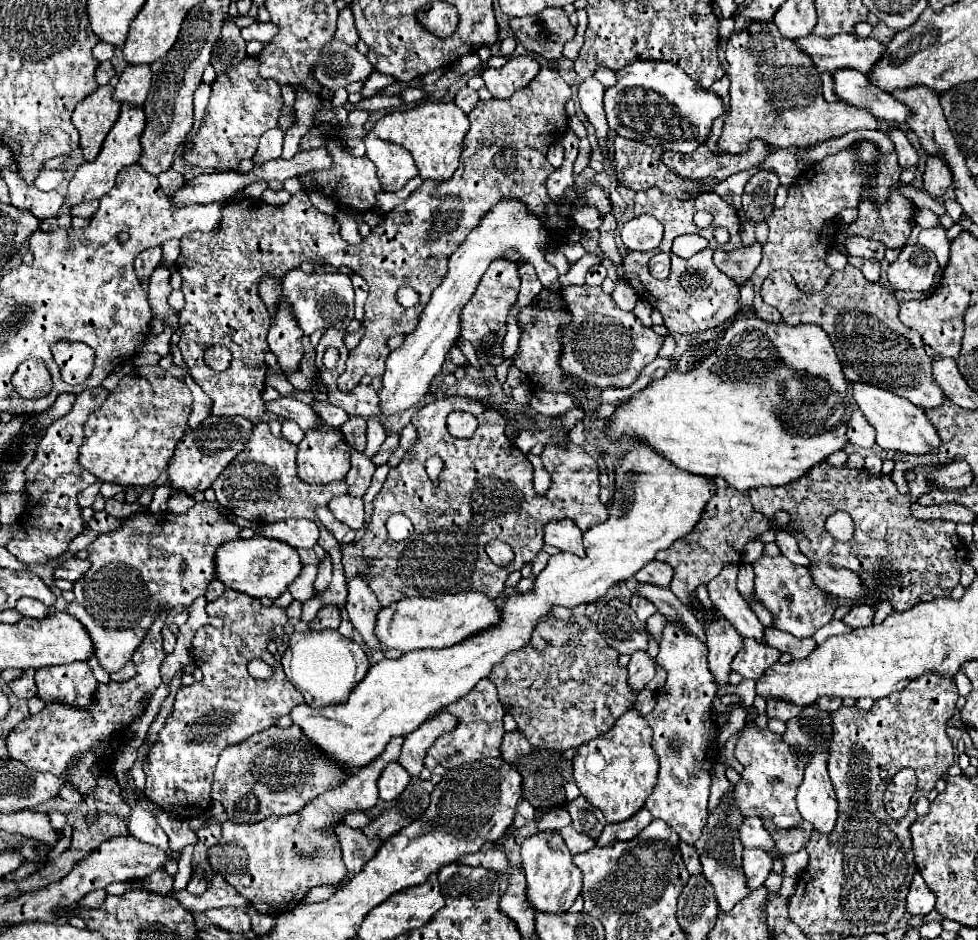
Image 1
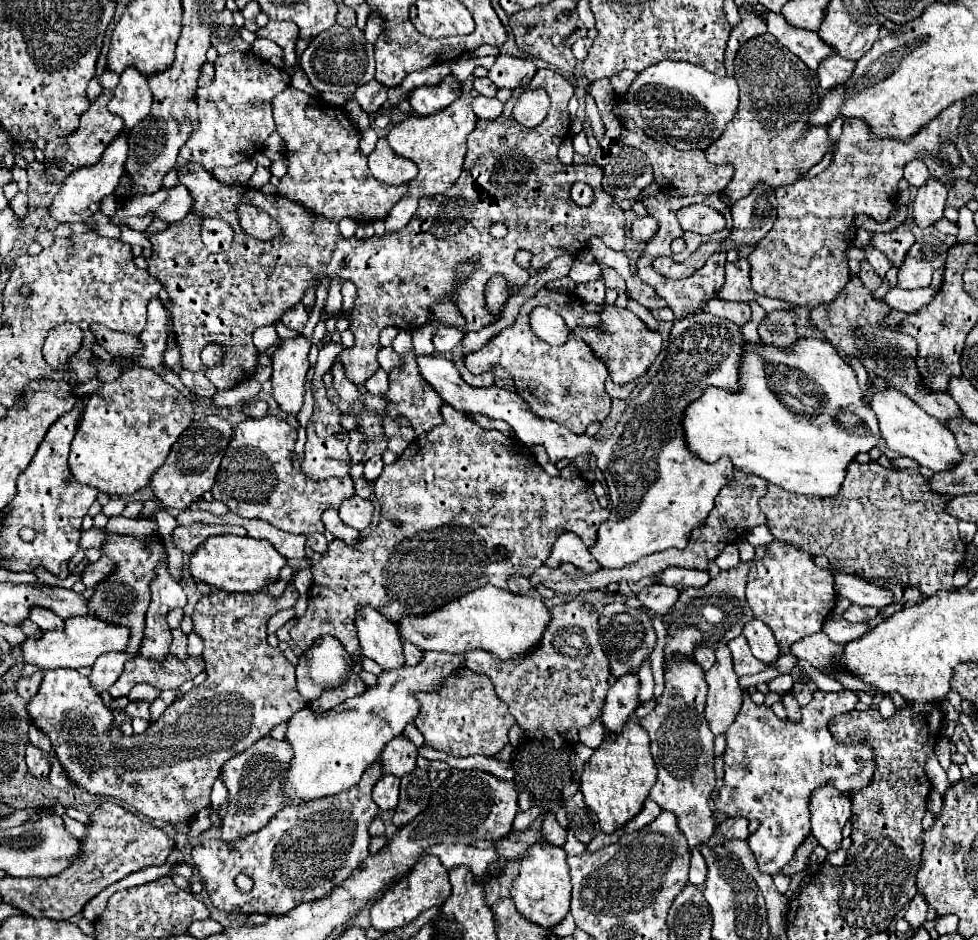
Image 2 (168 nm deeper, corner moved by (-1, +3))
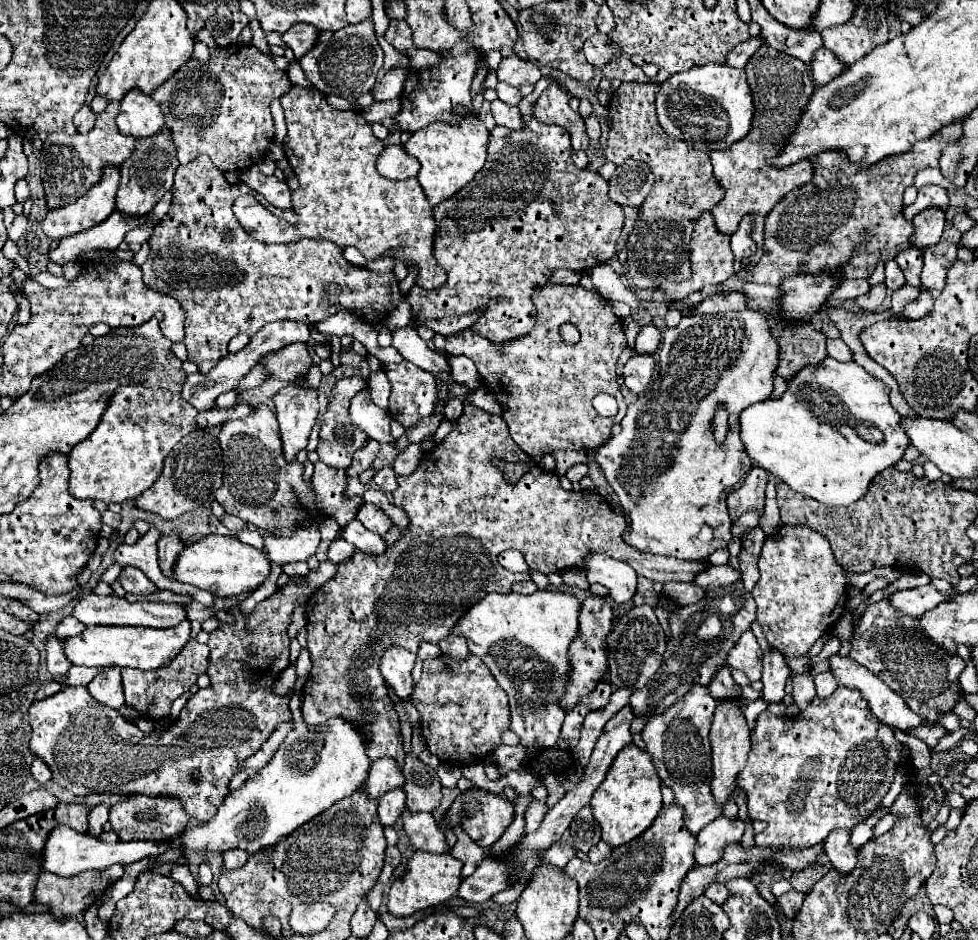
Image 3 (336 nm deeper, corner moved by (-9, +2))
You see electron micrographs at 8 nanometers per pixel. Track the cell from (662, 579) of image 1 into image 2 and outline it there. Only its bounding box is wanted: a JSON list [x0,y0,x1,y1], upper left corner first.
[659,568,711,590]

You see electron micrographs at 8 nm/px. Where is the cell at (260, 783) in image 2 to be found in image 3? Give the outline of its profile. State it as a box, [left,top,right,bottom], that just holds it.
[223,849,249,869]

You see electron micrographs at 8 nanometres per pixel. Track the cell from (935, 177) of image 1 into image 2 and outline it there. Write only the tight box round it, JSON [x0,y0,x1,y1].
[913,178,947,228]

